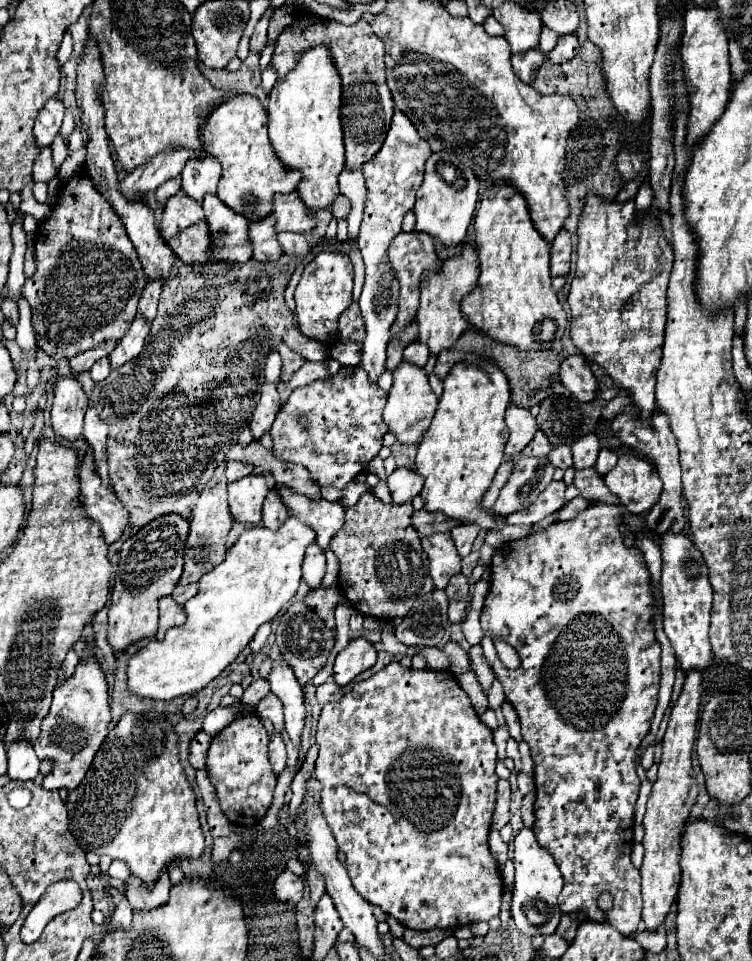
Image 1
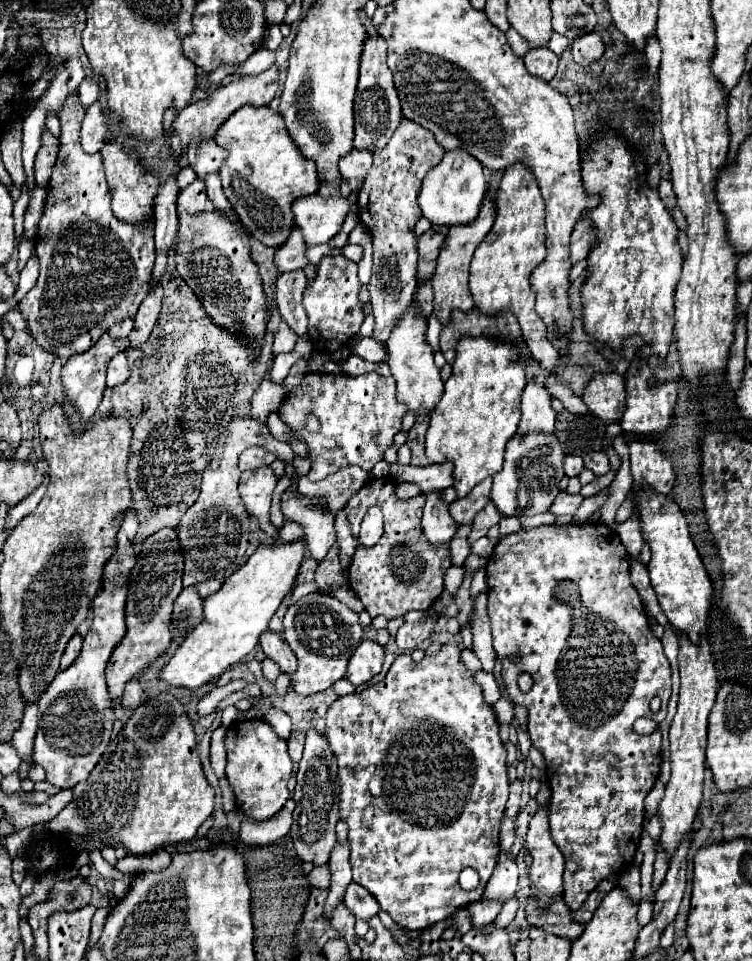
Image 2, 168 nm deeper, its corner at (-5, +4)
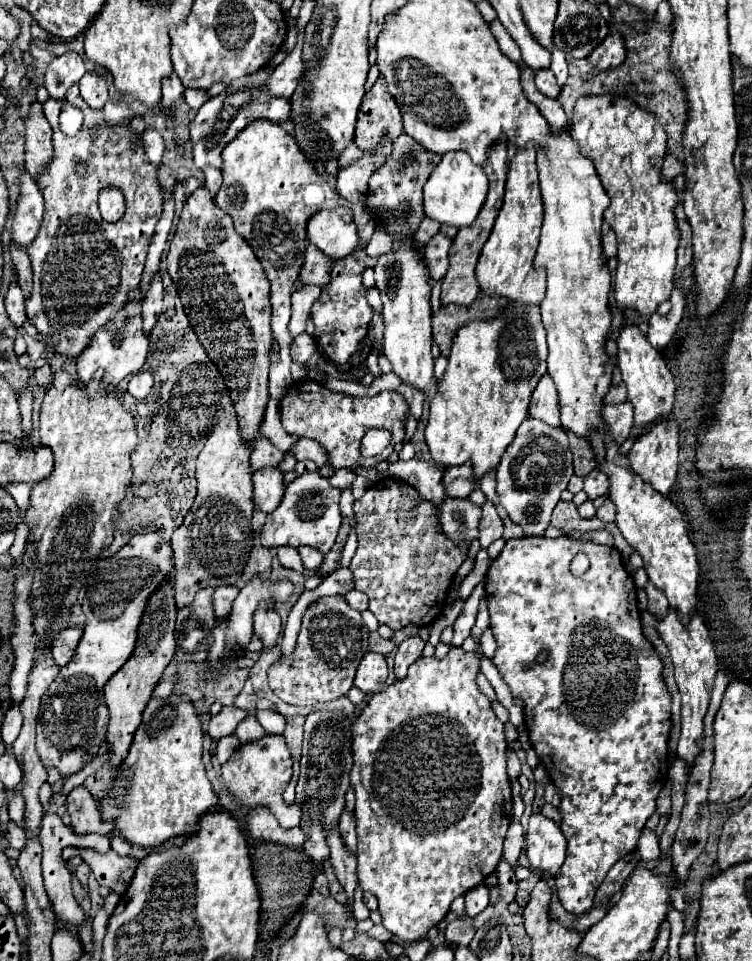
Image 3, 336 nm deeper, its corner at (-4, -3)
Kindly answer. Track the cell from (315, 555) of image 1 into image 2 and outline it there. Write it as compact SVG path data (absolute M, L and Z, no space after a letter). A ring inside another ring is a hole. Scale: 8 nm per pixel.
M293 486L281 496L285 522L297 522L305 530L305 542L311 556L321 562L335 542L335 514L323 496L299 496Z

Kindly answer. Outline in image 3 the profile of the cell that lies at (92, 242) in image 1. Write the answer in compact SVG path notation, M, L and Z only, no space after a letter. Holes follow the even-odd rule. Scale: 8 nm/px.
M72 85L72 89L68 89L66 101L70 101L72 105L76 105L76 107L82 109L82 113L84 113L84 125L82 125L82 129L80 129L80 133L78 133L76 137L66 137L66 135L60 131L60 127L58 127L58 113L60 113L62 103L56 101L56 99L48 99L48 101L44 103L44 115L46 115L48 123L50 123L52 129L54 129L54 157L52 157L48 169L46 169L46 171L40 175L40 179L38 179L38 187L40 187L40 191L42 191L42 195L44 195L46 209L44 209L44 219L42 219L40 231L38 231L34 243L28 247L28 257L30 257L32 269L34 269L34 287L32 287L30 299L26 301L26 315L28 315L28 319L32 321L32 325L38 329L38 333L42 335L46 347L52 347L56 353L60 353L60 355L64 355L64 357L68 357L68 359L76 359L76 357L88 347L88 341L92 341L92 333L96 333L96 331L98 331L100 327L104 327L120 309L124 309L124 307L128 305L128 295L130 295L130 291L136 291L136 289L138 289L140 275L142 275L144 261L146 261L146 253L148 253L148 245L150 245L150 241L152 241L152 237L154 237L154 227L156 227L156 223L158 223L158 219L160 219L160 215L162 215L164 197L162 197L162 187L160 187L160 183L158 183L158 179L156 179L156 167L146 159L144 149L142 149L140 145L132 147L132 141L130 141L130 127L110 129L110 127L104 123L102 111L94 111L94 109L90 109L90 107L84 103L84 99L82 99L80 93L78 93L78 85ZM78 161L86 161L86 175L76 175L74 165L76 165ZM106 187L116 187L116 189L120 189L120 191L126 195L126 213L124 213L124 217L122 217L118 223L106 223L106 221L100 217L100 211L98 211L98 193L100 193L102 189L106 189Z

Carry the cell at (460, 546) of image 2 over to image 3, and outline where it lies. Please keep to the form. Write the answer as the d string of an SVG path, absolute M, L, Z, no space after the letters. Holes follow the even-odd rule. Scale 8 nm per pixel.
M446 497L442 505L442 531L454 543L472 543L478 537L478 521L482 509L468 499Z

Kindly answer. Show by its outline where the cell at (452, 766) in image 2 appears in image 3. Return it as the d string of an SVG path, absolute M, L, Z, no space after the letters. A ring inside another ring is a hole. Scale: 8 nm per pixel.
M450 647L448 655L442 659L436 657L422 657L416 663L410 665L404 679L396 679L390 683L384 691L374 693L366 707L360 711L360 715L354 717L350 725L352 733L352 771L350 771L350 785L356 793L356 833L358 833L358 885L364 891L370 891L376 895L380 903L382 923L384 927L396 935L402 943L416 943L426 937L426 933L436 927L448 913L450 903L458 895L466 895L476 885L484 883L488 875L494 873L500 857L502 857L502 841L506 837L508 825L510 825L510 811L512 811L512 791L510 791L510 779L506 773L506 741L504 741L504 723L494 715L490 707L490 699L480 693L474 677L480 669L480 663L474 655L464 653L460 647Z

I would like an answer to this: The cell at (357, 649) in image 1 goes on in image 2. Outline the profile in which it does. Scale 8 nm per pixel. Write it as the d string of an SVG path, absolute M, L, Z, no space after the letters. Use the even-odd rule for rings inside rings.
M363 640L361 646L355 650L353 658L349 660L347 680L355 686L369 682L373 676L381 672L383 658L383 646L379 646L375 640Z

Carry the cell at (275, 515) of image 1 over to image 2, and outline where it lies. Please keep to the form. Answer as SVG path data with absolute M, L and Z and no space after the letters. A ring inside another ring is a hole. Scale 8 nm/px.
M287 522L287 524L283 526L283 530L279 532L279 536L281 536L285 542L297 542L297 540L303 538L303 530L301 530L301 526L297 526L295 522Z

